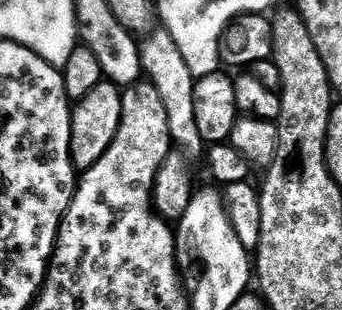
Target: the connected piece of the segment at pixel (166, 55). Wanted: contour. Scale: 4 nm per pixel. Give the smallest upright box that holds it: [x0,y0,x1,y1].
[140,30,206,157]

